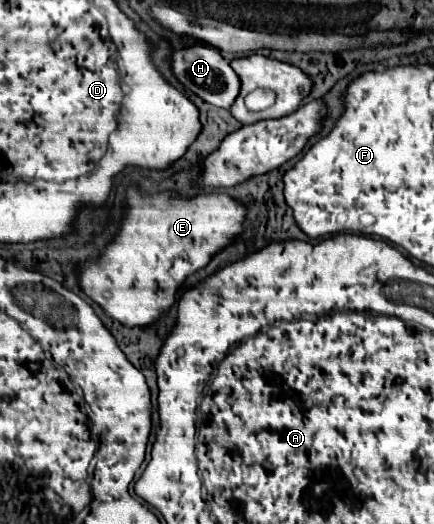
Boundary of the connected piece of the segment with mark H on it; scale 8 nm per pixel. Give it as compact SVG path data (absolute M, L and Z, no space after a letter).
M193 44L187 48L175 50L171 56L171 62L173 62L173 72L179 78L179 82L185 84L185 88L189 88L191 92L195 92L201 100L219 108L231 108L233 102L237 100L239 90L241 90L239 76L231 68L229 60L221 56L219 50L205 44Z

